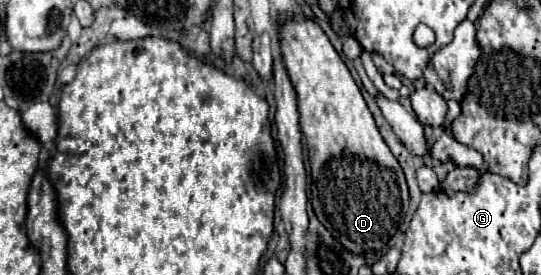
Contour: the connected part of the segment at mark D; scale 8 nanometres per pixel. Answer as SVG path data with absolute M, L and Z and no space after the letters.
M291 20L281 28L279 42L281 42L281 54L289 78L299 98L299 114L301 114L299 124L301 124L301 132L307 138L309 164L313 176L311 182L313 210L319 222L327 226L327 230L343 246L343 250L359 256L371 254L379 258L383 248L387 246L387 240L391 240L393 234L399 230L399 224L403 224L405 214L409 210L409 190L407 190L405 174L397 158L391 154L391 150L387 150L387 144L383 142L383 136L377 130L373 114L369 112L359 86L355 84L341 56L331 46L325 32L313 20L305 20L305 22Z

